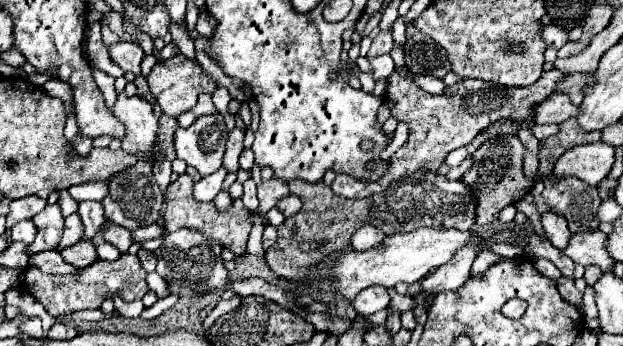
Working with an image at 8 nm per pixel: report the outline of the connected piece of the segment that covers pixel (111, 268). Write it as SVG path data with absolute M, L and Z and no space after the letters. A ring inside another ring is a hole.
M121 254L121 258L115 262L97 260L89 268L83 268L81 274L77 274L77 276L73 276L73 274L51 276L51 274L43 274L41 270L37 270L33 266L29 266L23 274L27 292L35 300L39 300L51 316L63 316L63 314L71 314L71 312L87 310L87 308L101 308L103 300L113 294L121 294L121 298L125 302L141 300L149 292L145 276L147 276L147 272L143 270L139 256L131 256L131 254Z

